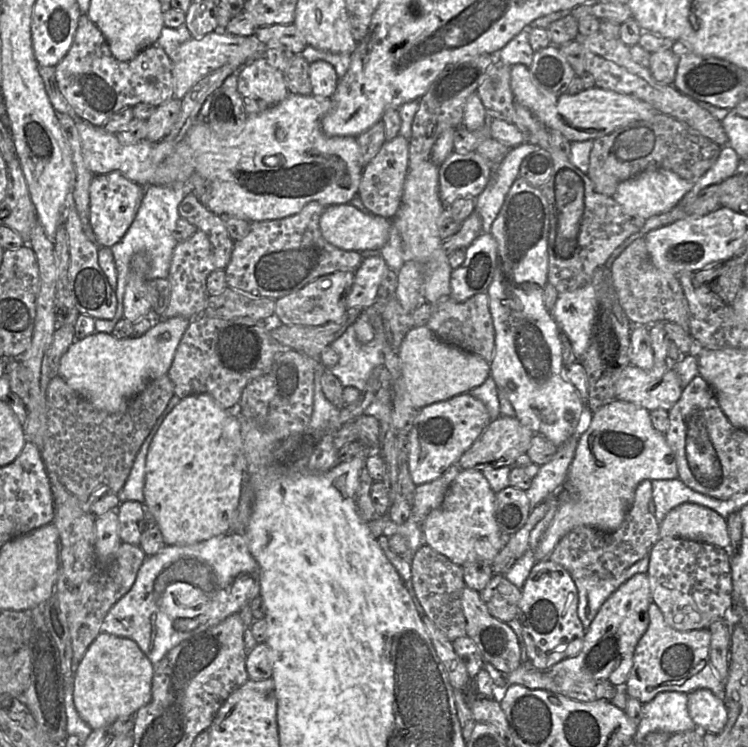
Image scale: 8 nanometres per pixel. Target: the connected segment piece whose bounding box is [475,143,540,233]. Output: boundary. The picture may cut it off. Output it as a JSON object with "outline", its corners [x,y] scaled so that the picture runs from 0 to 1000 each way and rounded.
{"outline":[[[699,191],[684,198],[671,217],[659,224],[654,245],[635,265],[635,282],[644,293],[644,312],[655,312],[658,299],[667,286],[684,246],[694,237],[698,216],[721,198],[718,194]]]}

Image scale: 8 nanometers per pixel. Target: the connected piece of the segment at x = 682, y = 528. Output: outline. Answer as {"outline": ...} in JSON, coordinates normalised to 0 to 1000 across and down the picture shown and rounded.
{"outline":[[[926,673],[900,680],[881,703],[881,719],[912,720],[973,735],[972,699],[956,684]]]}

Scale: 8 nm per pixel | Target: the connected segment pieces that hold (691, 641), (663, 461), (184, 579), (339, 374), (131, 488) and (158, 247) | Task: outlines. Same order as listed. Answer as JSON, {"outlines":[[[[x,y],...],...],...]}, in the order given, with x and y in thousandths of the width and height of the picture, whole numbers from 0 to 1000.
{"outlines":[[[[870,807],[868,810],[866,822],[868,822],[868,837],[866,837],[865,845],[857,853],[857,855],[854,857],[854,859],[849,867],[848,877],[846,877],[846,892],[842,897],[842,901],[841,901],[841,905],[836,914],[836,918],[822,918],[822,920],[834,920],[834,924],[841,933],[850,934],[858,942],[862,942],[862,941],[870,938],[882,926],[904,925],[904,926],[913,926],[916,929],[921,929],[922,926],[933,924],[933,922],[949,924],[956,932],[959,932],[960,934],[967,937],[967,934],[968,934],[967,914],[957,905],[956,898],[955,898],[953,893],[951,892],[951,888],[948,884],[948,869],[949,869],[949,858],[951,858],[951,849],[949,849],[948,843],[947,842],[934,842],[934,843],[926,843],[926,845],[917,845],[917,846],[905,845],[905,843],[897,841],[889,833],[884,817],[874,807]]],[[[821,535],[793,552],[786,574],[775,584],[767,613],[757,641],[745,659],[746,680],[742,691],[714,736],[717,752],[731,748],[747,724],[774,704],[793,705],[807,714],[822,712],[842,683],[852,651],[860,643],[905,641],[902,609],[889,582],[877,577],[870,566],[869,552],[850,541]]],[[[305,714],[294,719],[283,719],[278,723],[265,726],[257,730],[222,730],[211,740],[198,744],[189,756],[180,779],[175,788],[159,802],[146,817],[142,823],[136,838],[135,846],[146,847],[150,850],[167,853],[180,858],[191,874],[198,880],[205,890],[210,889],[230,867],[237,865],[243,858],[270,846],[281,839],[285,839],[310,822],[320,821],[328,810],[334,807],[348,797],[348,774],[349,762],[334,739],[332,722],[328,714],[311,715]]],[[[468,435],[443,461],[453,474],[453,485],[439,497],[453,507],[460,519],[472,517],[485,525],[493,515],[499,495],[513,491],[515,462],[515,444],[508,442],[497,456],[483,459],[472,435]]],[[[235,529],[227,534],[222,548],[211,560],[202,578],[189,596],[189,600],[180,612],[172,637],[163,656],[158,661],[162,671],[175,669],[193,675],[194,625],[201,594],[222,558],[229,553],[233,545],[239,541],[241,537],[242,534]]],[[[202,248],[194,250],[193,262],[180,292],[164,319],[151,328],[150,336],[156,363],[156,414],[154,423],[147,428],[127,427],[127,444],[148,447],[156,431],[167,427],[164,423],[164,402],[168,380],[174,367],[174,349],[183,339],[193,339],[199,348],[199,363],[195,373],[222,373],[226,369],[229,347],[233,333],[239,325],[234,319],[234,304],[241,292],[239,276],[253,257],[246,248]]]]}

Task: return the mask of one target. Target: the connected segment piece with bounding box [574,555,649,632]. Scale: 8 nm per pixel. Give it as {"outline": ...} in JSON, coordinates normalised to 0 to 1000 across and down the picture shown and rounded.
{"outline":[[[864,743],[822,774],[767,774],[773,790],[771,821],[782,846],[817,795],[845,771],[856,767],[864,768],[866,759],[868,743]]]}

